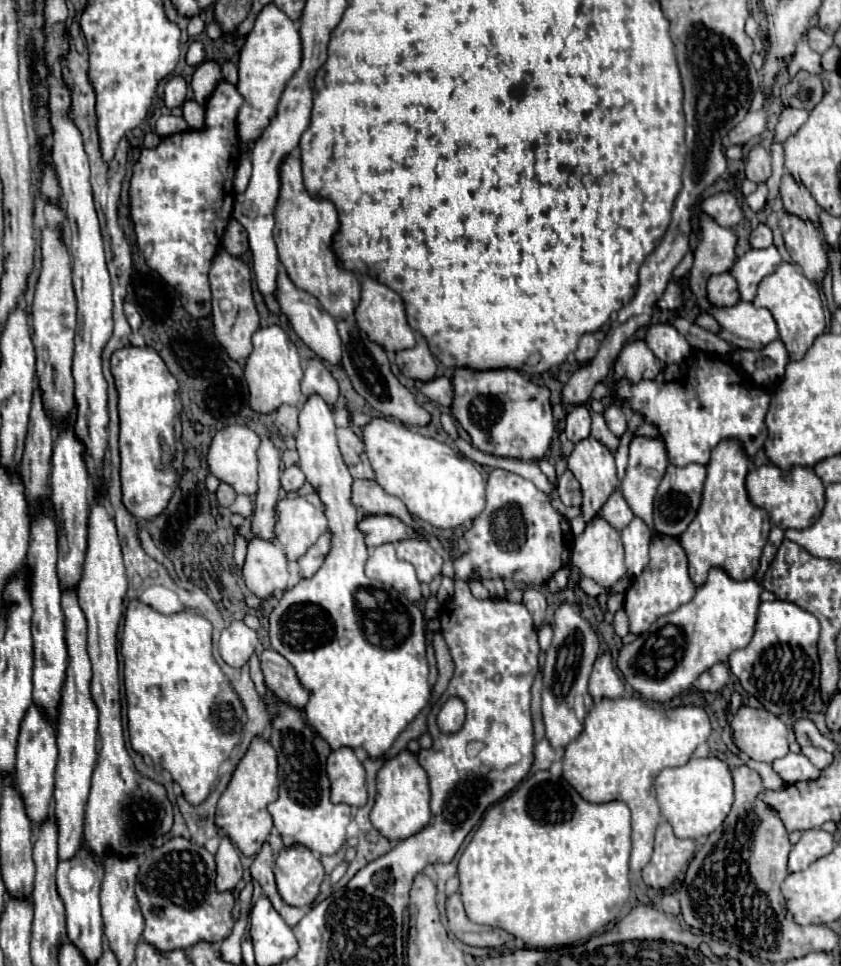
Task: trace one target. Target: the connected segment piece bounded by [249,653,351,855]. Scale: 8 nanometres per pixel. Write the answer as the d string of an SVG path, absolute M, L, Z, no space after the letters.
M257 653L249 659L251 679L257 685L259 695L263 695L269 713L275 713L273 729L271 729L271 743L277 749L279 759L279 799L269 805L269 813L273 815L275 827L281 837L293 837L295 843L305 845L317 855L335 855L347 839L347 825L351 821L351 807L349 805L333 805L329 801L329 779L325 773L325 761L331 753L327 741L309 727L299 711L289 705L277 705L275 701L265 697L265 683L263 673L259 667Z

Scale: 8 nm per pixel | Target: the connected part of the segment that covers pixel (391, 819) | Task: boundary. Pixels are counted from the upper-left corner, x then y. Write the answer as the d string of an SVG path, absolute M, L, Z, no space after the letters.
M407 749L401 751L397 757L383 763L383 767L377 775L377 791L379 791L379 795L371 809L371 823L391 843L403 841L403 839L419 833L431 821L427 773L417 763L417 757L411 755Z

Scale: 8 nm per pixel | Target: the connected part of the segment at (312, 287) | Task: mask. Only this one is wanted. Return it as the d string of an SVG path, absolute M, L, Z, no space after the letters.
M291 157L287 163L283 163L283 191L279 193L279 203L275 209L275 243L279 249L281 265L285 267L289 279L293 285L301 291L307 291L309 295L317 297L323 309L335 317L335 321L347 319L351 313L355 313L355 307L361 299L361 285L355 273L343 271L337 265L337 257L331 249L331 237L339 231L339 219L335 205L327 199L313 199L301 179L301 161Z

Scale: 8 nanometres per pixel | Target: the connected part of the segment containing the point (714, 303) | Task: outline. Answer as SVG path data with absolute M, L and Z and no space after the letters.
M731 273L713 275L707 281L707 299L711 307L733 307L739 303L739 291L735 287L735 279Z

